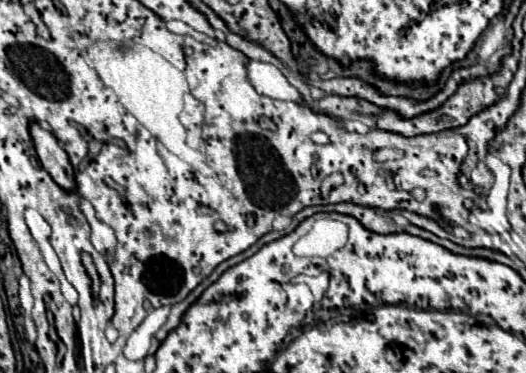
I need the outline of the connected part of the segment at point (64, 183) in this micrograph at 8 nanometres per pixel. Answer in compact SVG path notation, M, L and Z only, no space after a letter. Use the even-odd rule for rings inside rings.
M29 123L29 133L37 151L37 157L41 165L49 171L49 175L61 185L63 189L73 189L73 167L69 163L69 157L65 149L59 145L55 135L51 131L45 131L39 123Z

